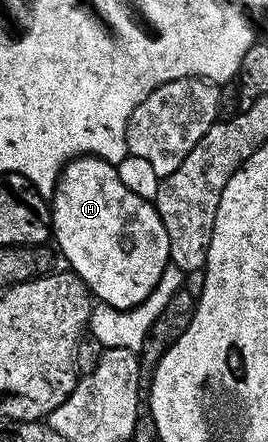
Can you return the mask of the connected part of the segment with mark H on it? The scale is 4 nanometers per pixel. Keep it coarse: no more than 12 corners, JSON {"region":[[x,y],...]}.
{"region":[[76,155],[49,201],[58,252],[112,310],[171,259],[152,202]]}

